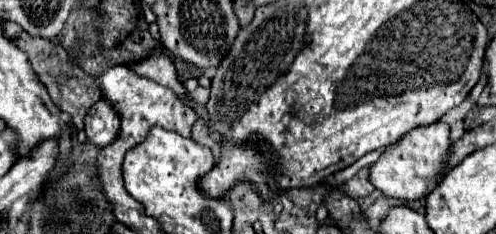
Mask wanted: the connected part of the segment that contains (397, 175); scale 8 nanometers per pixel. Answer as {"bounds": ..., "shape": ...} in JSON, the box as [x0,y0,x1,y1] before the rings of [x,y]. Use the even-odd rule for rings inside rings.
{"bounds":[370,121,452,201],"shape":[[[442,121],[434,125],[426,125],[422,129],[414,129],[414,133],[406,133],[400,143],[388,147],[382,157],[370,169],[370,181],[376,189],[380,189],[386,197],[402,199],[402,201],[426,201],[430,191],[440,185],[446,173],[448,157],[452,155],[452,139],[450,127]]]}

